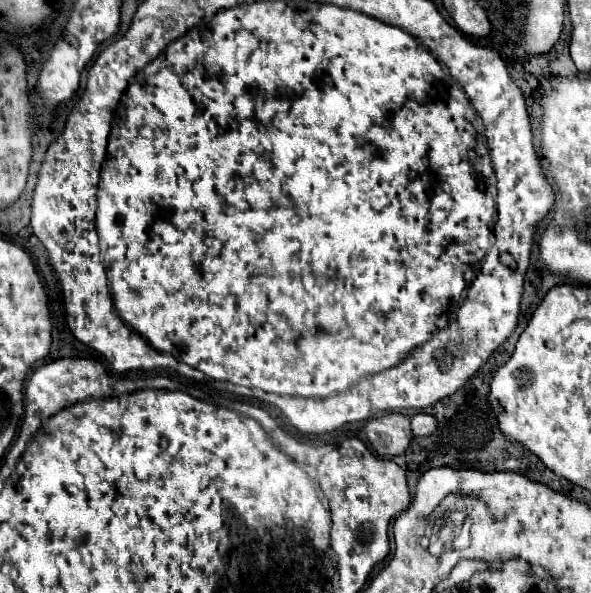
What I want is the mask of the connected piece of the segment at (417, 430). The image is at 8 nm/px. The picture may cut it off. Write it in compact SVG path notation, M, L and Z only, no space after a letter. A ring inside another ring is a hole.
M416 413L410 421L414 435L430 435L436 429L436 419L428 413Z

